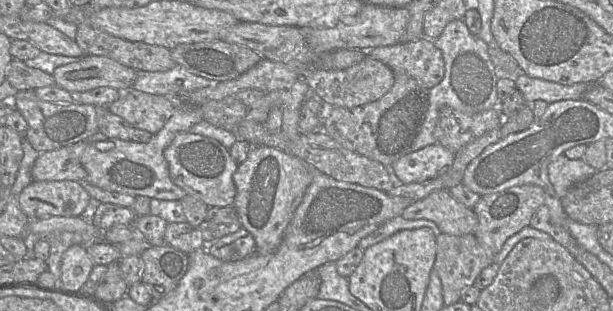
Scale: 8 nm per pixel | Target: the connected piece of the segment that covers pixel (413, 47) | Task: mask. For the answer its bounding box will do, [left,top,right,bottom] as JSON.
[367,37,445,89]

